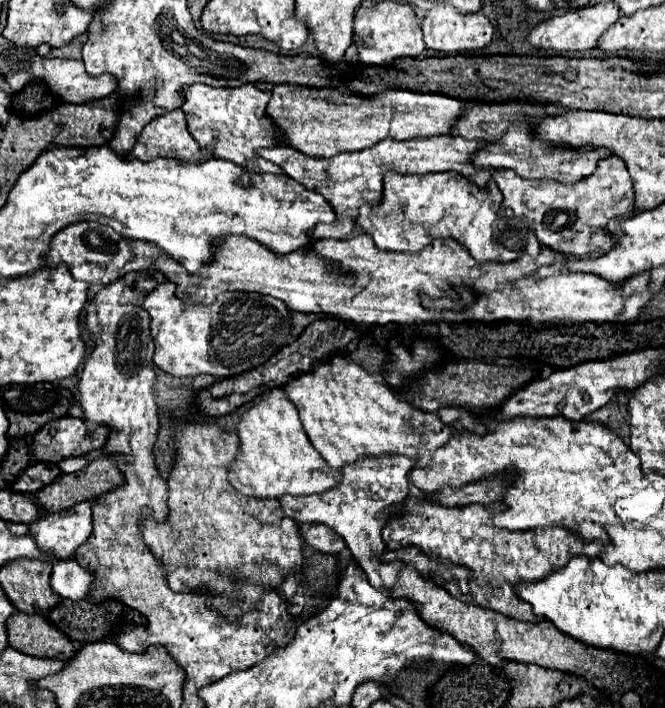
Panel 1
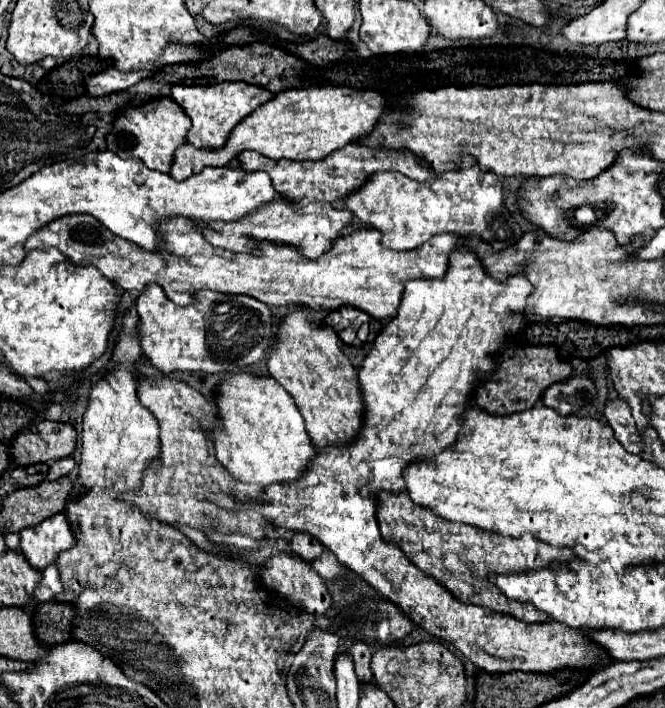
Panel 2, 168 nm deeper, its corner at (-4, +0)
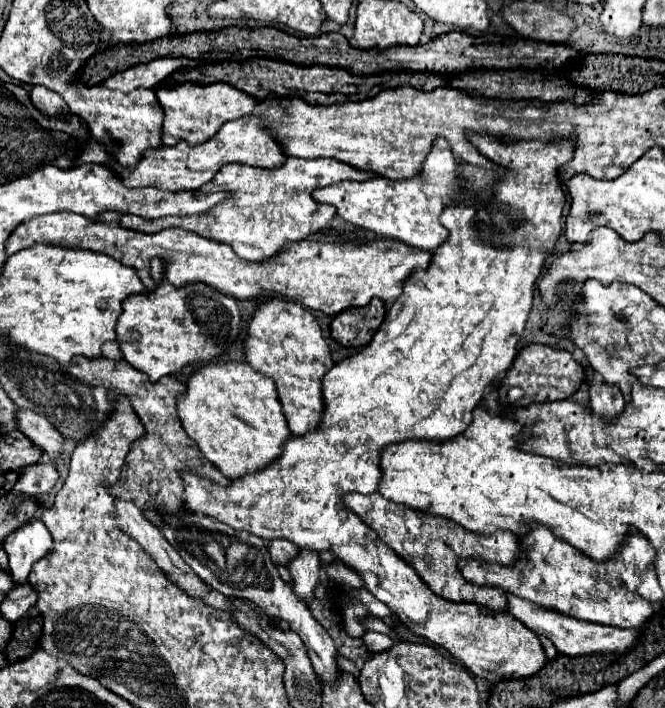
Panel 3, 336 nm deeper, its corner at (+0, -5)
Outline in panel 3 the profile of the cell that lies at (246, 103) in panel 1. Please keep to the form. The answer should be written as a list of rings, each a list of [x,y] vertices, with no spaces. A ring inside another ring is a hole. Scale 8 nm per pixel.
[[[213,83],[213,85],[173,85],[173,87],[161,87],[157,89],[157,101],[161,103],[161,109],[165,113],[163,121],[163,145],[175,145],[177,141],[187,141],[191,145],[199,145],[207,139],[211,139],[219,127],[233,117],[249,115],[257,101],[239,89],[233,89],[225,83]]]

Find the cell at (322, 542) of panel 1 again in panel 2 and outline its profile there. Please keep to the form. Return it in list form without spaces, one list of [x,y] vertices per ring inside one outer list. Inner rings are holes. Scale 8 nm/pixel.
[[[297,532],[293,538],[291,538],[291,548],[295,554],[299,554],[303,560],[315,560],[319,558],[325,548],[321,548],[321,544],[317,544],[317,540],[313,540],[313,536],[305,536],[303,532]]]

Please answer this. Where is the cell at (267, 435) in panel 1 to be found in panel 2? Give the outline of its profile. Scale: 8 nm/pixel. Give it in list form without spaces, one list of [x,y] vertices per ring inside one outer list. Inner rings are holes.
[[[237,374],[221,382],[219,386],[219,418],[221,422],[213,430],[215,436],[215,456],[227,468],[227,472],[245,484],[257,484],[261,488],[269,488],[277,482],[293,482],[299,476],[305,476],[309,470],[313,456],[317,456],[317,448],[311,444],[303,416],[295,406],[289,392],[277,384],[273,378],[255,378],[249,374]]]

